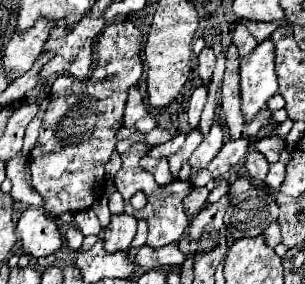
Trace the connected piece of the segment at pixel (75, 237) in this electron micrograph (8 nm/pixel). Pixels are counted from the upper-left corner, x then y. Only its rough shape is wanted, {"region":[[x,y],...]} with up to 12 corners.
{"region":[[75,228],[65,232],[65,244],[79,250],[83,234]]}

